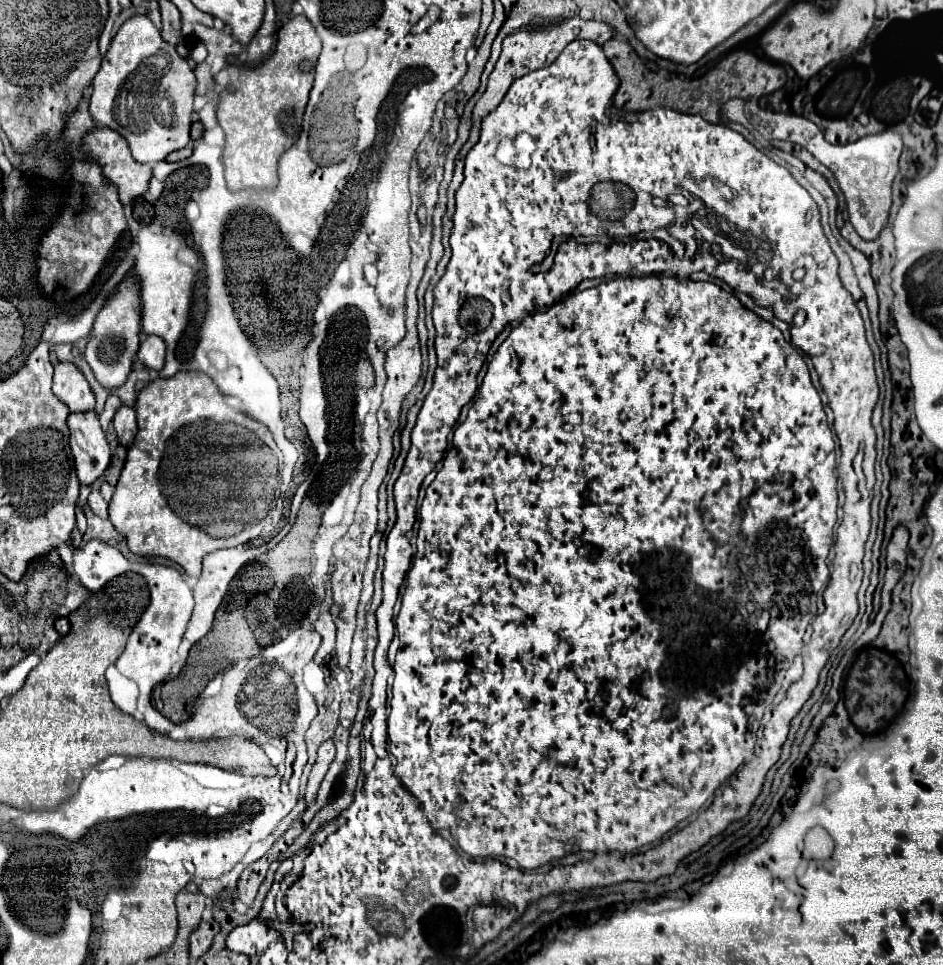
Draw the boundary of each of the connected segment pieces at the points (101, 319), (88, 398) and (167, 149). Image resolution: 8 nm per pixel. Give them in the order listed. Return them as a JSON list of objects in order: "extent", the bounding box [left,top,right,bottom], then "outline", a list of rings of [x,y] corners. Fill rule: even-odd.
[{"extent":[85,281,141,389],"outline":[[[125,281],[117,289],[115,295],[111,295],[109,303],[99,311],[95,319],[95,327],[91,331],[91,339],[85,349],[85,359],[89,367],[95,373],[95,379],[105,389],[115,389],[125,383],[127,375],[131,373],[133,357],[139,349],[139,333],[141,333],[141,317],[137,311],[137,291],[133,287],[125,287]]]},{"extent":[53,363,95,411],"outline":[[[57,363],[53,375],[53,393],[61,399],[69,411],[91,411],[95,407],[95,395],[85,375],[73,363]]]},{"extent":[89,15,195,163],"outline":[[[135,15],[113,37],[101,69],[93,79],[89,111],[93,119],[123,135],[133,159],[157,163],[189,143],[195,75],[187,61],[169,45],[147,15]]]}]

